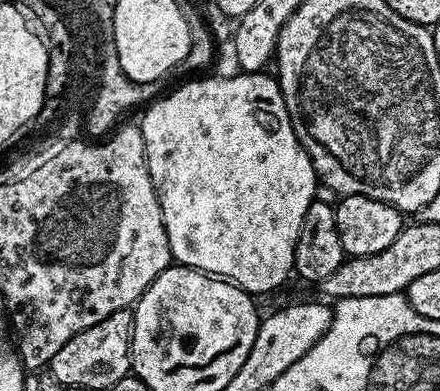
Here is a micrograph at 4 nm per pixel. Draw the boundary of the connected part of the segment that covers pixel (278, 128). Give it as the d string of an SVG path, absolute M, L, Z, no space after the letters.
M234 72L231 78L195 77L198 78L195 82L184 83L179 90L172 91L167 98L160 99L161 97L159 97L149 107L151 110L143 116L142 122L140 121L142 139L146 145L148 172L152 176L152 184L160 200L164 228L168 232L171 259L179 266L191 266L193 270L203 270L205 274L225 278L237 284L240 289L245 290L251 296L266 294L269 290L284 285L286 277L291 277L294 269L294 249L296 240L300 236L300 228L304 224L304 212L308 212L310 203L316 198L314 165L306 155L306 149L299 144L296 132L292 128L288 108L284 104L284 96L282 89L278 86L277 77L270 75L269 78L268 75L269 73L266 72L256 74Z

